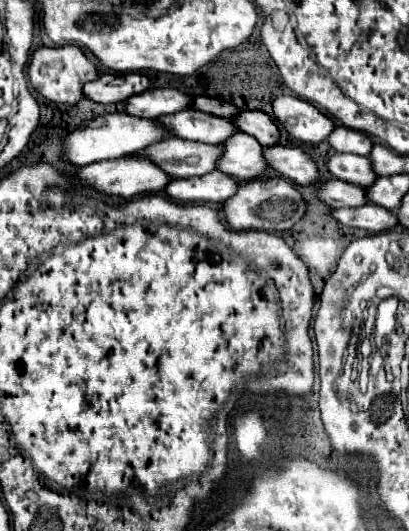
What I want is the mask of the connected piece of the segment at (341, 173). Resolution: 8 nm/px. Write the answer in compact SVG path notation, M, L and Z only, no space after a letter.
M335 154L329 160L329 172L337 178L337 180L345 180L345 182L353 182L357 186L373 186L373 182L377 180L377 174L371 166L371 160L365 156L357 156L357 154Z

